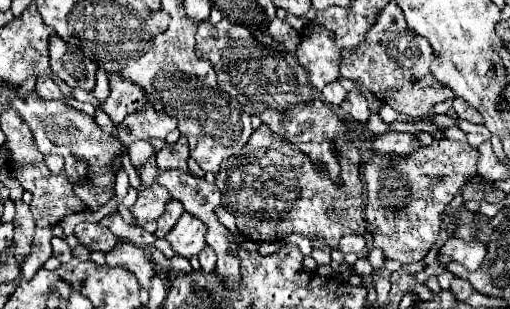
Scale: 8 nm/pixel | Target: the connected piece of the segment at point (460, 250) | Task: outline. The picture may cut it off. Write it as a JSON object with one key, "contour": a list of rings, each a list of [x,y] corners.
{"contour":[[[449,238],[441,248],[439,248],[439,256],[449,256],[451,260],[463,264],[469,272],[475,272],[483,258],[485,258],[487,250],[481,242],[463,242],[459,238]]]}

